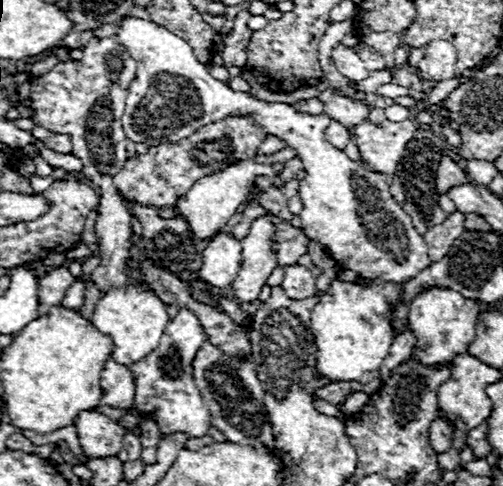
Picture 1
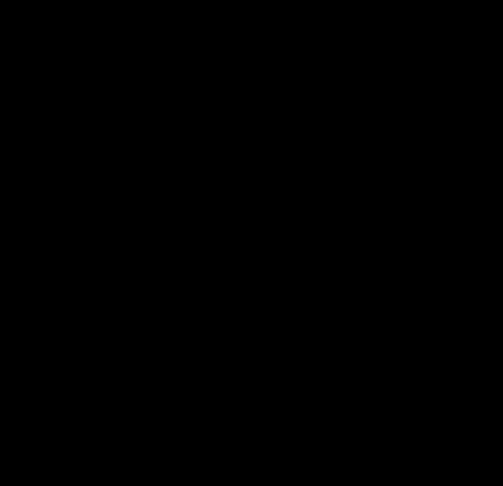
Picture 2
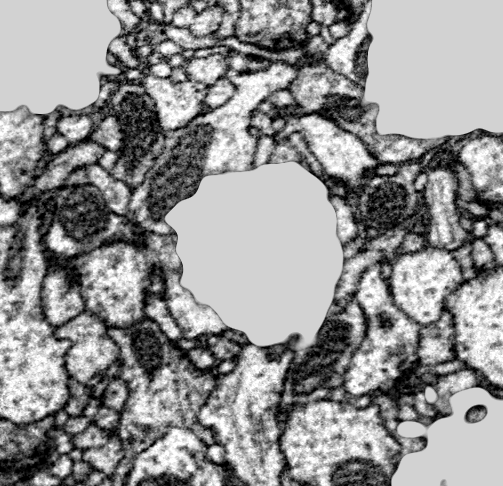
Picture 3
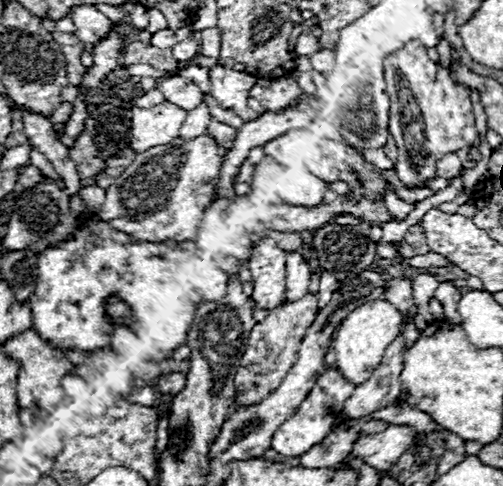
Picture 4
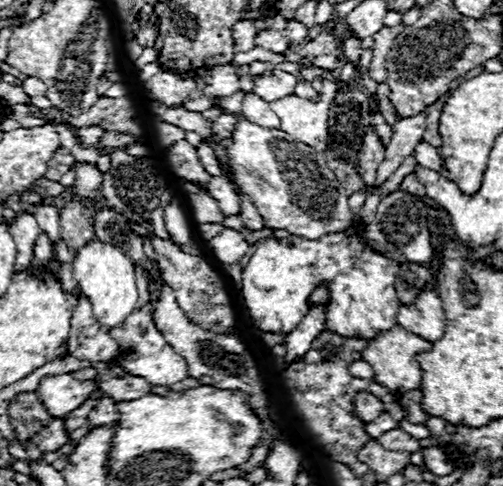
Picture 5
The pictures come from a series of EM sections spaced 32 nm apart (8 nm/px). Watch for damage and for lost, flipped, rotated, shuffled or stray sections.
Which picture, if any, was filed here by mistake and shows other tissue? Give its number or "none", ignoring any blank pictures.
none

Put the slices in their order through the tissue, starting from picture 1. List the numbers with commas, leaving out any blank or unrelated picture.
1, 3, 5, 4

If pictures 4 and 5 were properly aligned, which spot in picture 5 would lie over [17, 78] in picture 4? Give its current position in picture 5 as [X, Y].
[437, 74]

